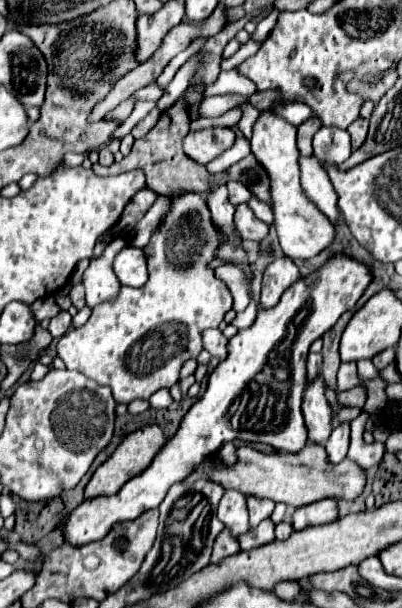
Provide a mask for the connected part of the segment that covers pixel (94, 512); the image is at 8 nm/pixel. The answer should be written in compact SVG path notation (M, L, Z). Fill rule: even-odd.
M347 255L329 259L329 263L315 273L301 277L289 287L275 307L261 309L253 327L229 339L227 359L211 373L205 395L183 417L175 437L169 439L153 463L129 479L119 493L83 501L63 525L65 541L73 545L99 541L111 531L111 525L137 519L143 511L157 507L173 483L183 481L199 463L229 441L265 443L279 453L301 451L307 443L301 397L307 383L305 361L309 347L329 331L345 311L355 307L373 279L373 275L369 275L371 269L355 261L357 259L347 259Z

